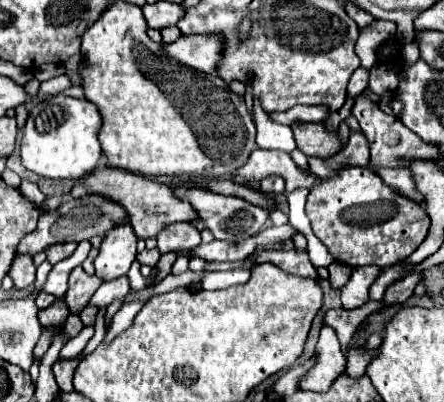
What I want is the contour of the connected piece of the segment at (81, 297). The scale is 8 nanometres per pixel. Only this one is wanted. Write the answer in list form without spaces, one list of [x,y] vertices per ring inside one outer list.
[[[75,267],[69,275],[69,291],[65,295],[65,303],[71,309],[71,313],[79,313],[91,299],[91,295],[101,285],[99,277],[87,275],[81,267]]]

